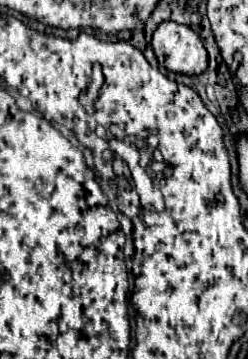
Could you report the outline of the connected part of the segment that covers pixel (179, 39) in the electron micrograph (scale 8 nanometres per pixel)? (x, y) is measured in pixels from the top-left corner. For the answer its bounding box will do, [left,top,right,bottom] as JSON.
[151,21,207,75]

